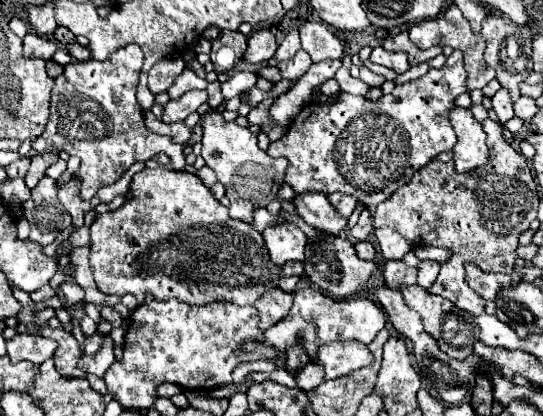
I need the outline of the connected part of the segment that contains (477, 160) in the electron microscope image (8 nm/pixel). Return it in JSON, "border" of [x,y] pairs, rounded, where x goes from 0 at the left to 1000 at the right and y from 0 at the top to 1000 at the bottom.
{"border":[[[862,260],[832,264],[832,308],[843,327],[836,365],[840,413],[855,418],[877,409],[899,389],[899,351],[888,298],[869,279]]]}

